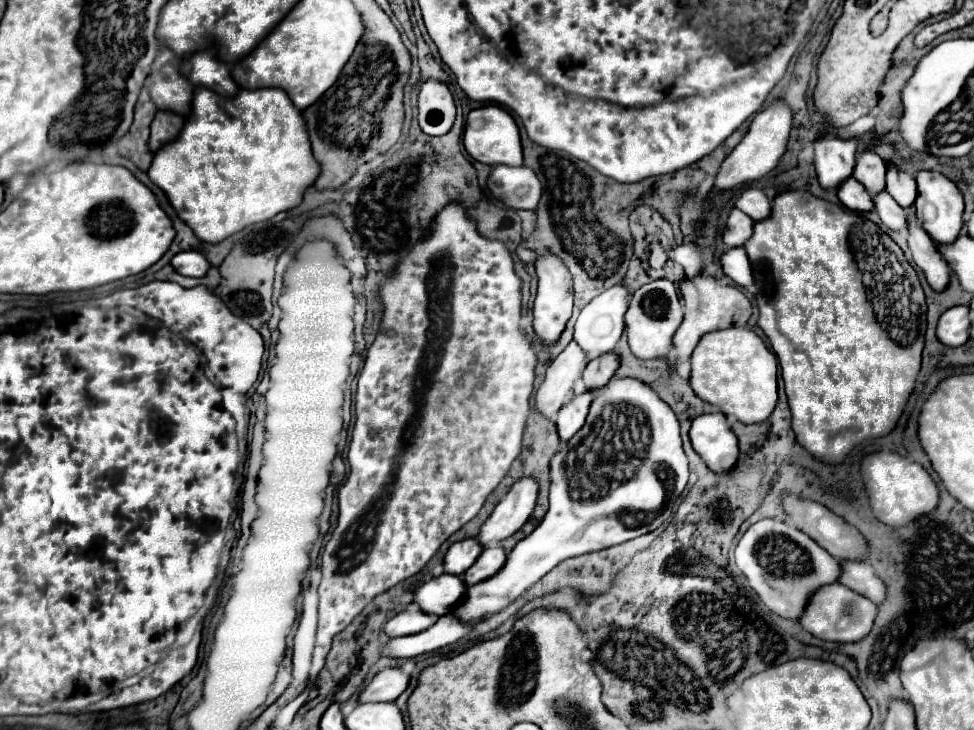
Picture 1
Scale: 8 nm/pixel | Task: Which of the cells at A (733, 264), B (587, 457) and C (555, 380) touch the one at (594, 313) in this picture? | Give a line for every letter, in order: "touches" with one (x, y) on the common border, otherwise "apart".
A: apart
B: apart
C: touches (581, 349)

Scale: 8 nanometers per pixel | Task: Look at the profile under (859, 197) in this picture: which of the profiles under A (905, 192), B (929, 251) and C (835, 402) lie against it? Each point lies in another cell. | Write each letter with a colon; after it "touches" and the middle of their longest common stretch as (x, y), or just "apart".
A: apart
B: apart
C: touches (850, 209)

